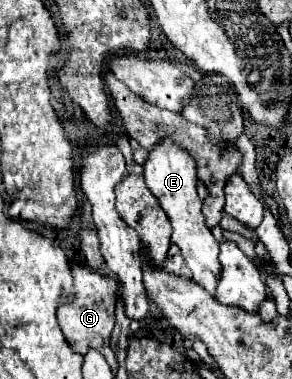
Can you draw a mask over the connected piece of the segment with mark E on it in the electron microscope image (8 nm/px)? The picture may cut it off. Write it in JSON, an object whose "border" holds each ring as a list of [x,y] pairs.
{"border":[[[161,137],[161,141],[153,149],[149,149],[149,157],[143,165],[143,175],[145,175],[147,187],[157,197],[161,209],[167,213],[171,221],[171,227],[173,227],[171,241],[179,245],[183,259],[193,273],[193,281],[197,281],[209,293],[213,293],[215,283],[221,273],[221,265],[217,259],[219,243],[213,239],[211,231],[205,227],[205,217],[201,213],[203,201],[199,199],[197,189],[195,189],[197,187],[197,167],[195,167],[193,157],[189,157],[187,149],[181,149],[181,145],[177,145],[171,137]]]}

